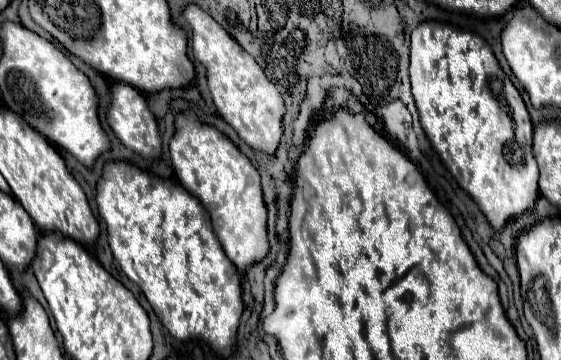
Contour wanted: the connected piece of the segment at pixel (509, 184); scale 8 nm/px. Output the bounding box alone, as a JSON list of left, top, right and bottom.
[409,21,539,229]

